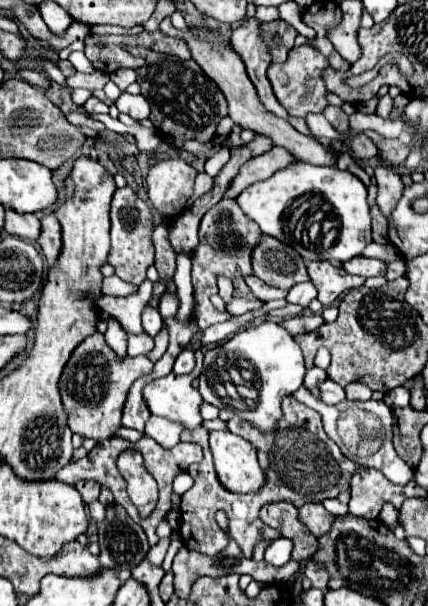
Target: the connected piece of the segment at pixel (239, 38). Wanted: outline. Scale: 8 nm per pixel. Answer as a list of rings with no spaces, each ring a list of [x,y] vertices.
[[[247,19],[241,27],[237,27],[229,39],[229,47],[243,59],[247,75],[249,75],[251,83],[255,85],[259,99],[263,101],[267,111],[271,111],[279,117],[287,117],[287,111],[277,101],[277,97],[271,89],[271,83],[267,79],[267,67],[271,63],[271,57],[267,51],[267,43],[263,43],[259,37],[259,21]]]

